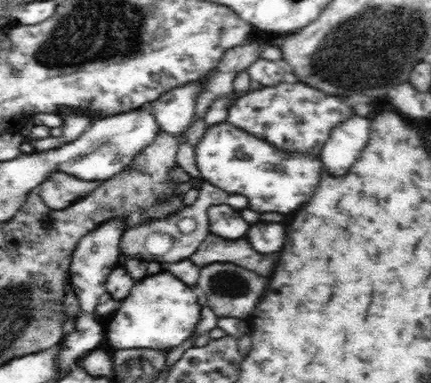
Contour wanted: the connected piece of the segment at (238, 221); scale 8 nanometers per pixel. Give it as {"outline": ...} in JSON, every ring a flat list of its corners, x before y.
{"outline":[[227,204,209,206,207,208,208,220,211,222,211,232,229,240,237,240,247,234,249,224]]}

